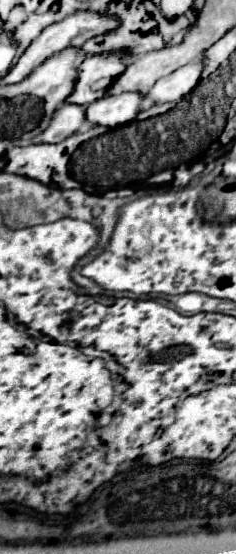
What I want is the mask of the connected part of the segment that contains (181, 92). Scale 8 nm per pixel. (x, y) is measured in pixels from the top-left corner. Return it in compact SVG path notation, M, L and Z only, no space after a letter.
M203 60L191 62L179 70L175 70L173 74L161 78L145 96L153 98L155 102L177 102L181 98L185 98L201 80L203 74Z

